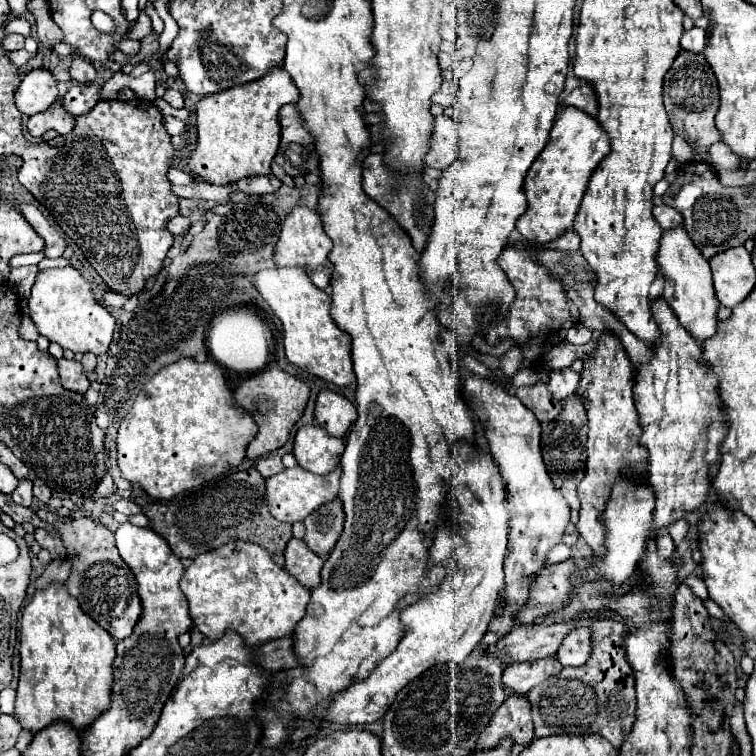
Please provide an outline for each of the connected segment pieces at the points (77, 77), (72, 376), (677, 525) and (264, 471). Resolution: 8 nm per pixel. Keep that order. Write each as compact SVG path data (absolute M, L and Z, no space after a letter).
M75 59L73 63L71 63L71 67L69 67L69 75L71 75L71 79L73 81L77 81L77 83L93 83L95 79L97 79L97 69L95 69L95 65L91 63L91 61L87 61L87 59Z
M59 359L59 379L65 389L71 389L75 393L85 393L89 389L89 381L85 377L85 371L79 361L75 359Z
M679 519L679 521L675 521L675 523L669 525L669 535L671 535L671 539L673 539L675 545L679 545L685 539L687 531L689 531L689 523L685 519Z
M277 455L261 457L259 461L255 461L255 469L267 479L267 477L277 475L279 471L283 471L283 463L281 463L281 457L277 457Z

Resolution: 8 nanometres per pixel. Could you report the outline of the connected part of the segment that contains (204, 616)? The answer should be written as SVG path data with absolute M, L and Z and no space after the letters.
M233 541L199 555L183 573L179 587L189 601L193 625L205 637L215 641L227 629L233 629L249 647L291 635L311 599L307 587L299 585L283 567L277 567L263 547L249 541Z

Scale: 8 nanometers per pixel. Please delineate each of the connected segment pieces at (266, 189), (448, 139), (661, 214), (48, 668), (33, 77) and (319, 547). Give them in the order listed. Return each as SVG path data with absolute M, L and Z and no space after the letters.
M255 175L247 179L239 179L235 185L239 191L249 195L265 195L265 193L275 193L283 183L273 175Z
M437 115L433 119L431 149L427 153L425 165L435 169L447 169L457 157L457 129L447 115Z
M667 205L655 207L655 209L653 209L653 215L655 215L655 219L659 221L659 225L663 227L663 231L681 227L681 223L683 223L683 215L679 215L677 209L671 209L671 207L667 207Z
M53 583L31 597L21 617L19 653L21 653L21 675L19 675L13 715L17 717L17 721L21 721L21 727L25 731L35 735L37 731L57 721L69 723L77 731L85 731L95 717L99 717L111 707L115 639L79 609L79 603L67 593L65 585Z
M37 69L25 75L19 91L15 93L17 109L25 115L47 111L57 99L57 81L47 69Z
M335 497L335 501L329 501L327 505L321 505L311 513L303 525L307 529L305 533L305 543L313 553L321 557L329 557L331 549L335 547L335 541L339 541L341 531L343 531L343 501L341 497Z

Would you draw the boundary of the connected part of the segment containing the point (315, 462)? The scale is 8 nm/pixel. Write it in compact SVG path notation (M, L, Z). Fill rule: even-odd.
M307 425L295 435L293 455L303 469L315 475L327 475L339 465L343 449L343 439L327 435L319 425Z

